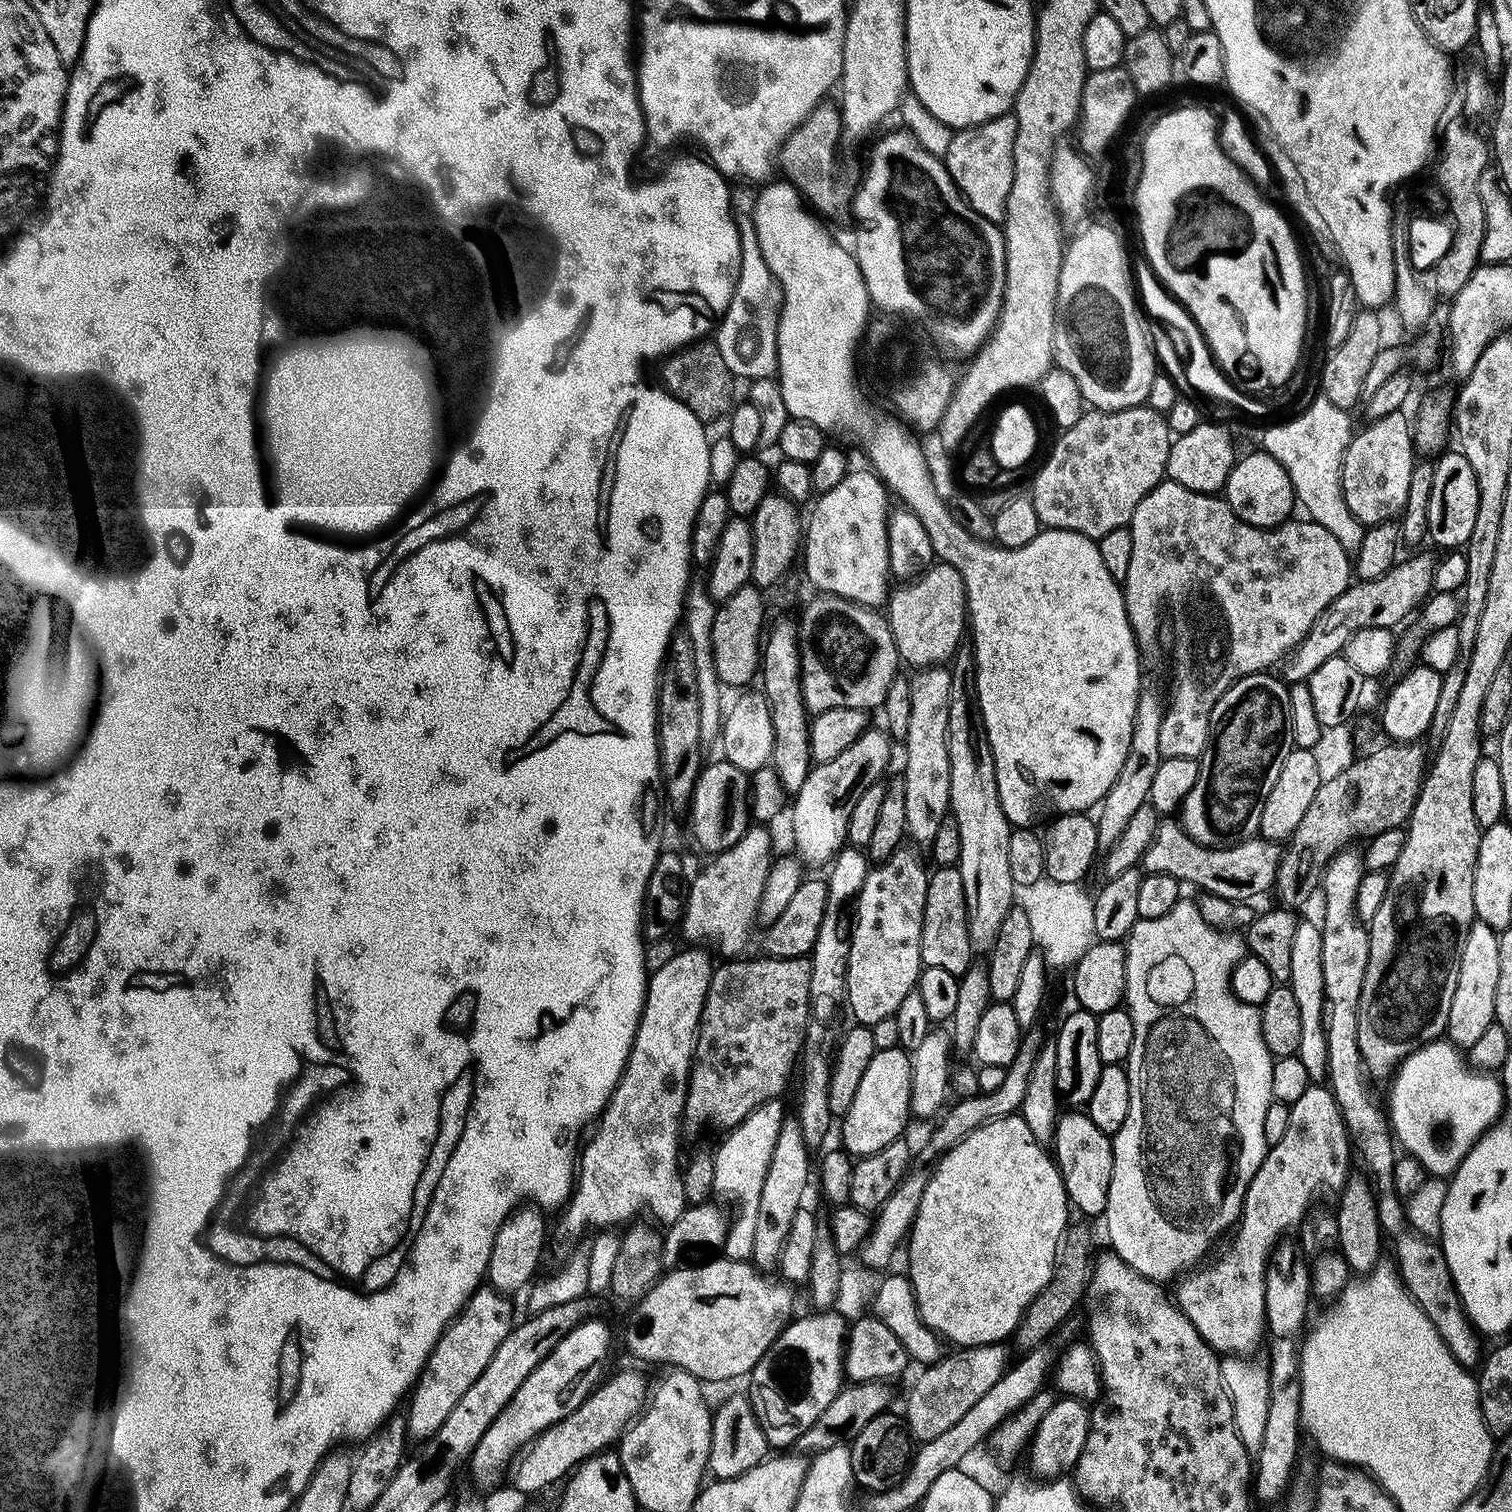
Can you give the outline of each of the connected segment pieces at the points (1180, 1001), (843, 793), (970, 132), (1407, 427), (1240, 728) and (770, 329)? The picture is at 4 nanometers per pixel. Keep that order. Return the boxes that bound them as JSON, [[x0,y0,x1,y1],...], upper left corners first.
[[1103,899,1273,1282],[792,727,891,865],[946,115,1015,221],[1342,411,1414,525],[1178,671,1294,848],[714,184,780,382]]

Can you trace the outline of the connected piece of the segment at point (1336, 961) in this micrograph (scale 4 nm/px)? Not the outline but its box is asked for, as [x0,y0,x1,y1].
[1322,850,1481,1369]

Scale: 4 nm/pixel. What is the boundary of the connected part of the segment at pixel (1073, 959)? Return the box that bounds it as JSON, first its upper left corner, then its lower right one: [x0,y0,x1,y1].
[1022,877,1097,969]

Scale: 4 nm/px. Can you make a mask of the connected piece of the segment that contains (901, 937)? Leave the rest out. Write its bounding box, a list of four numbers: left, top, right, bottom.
[845,846,930,1026]

